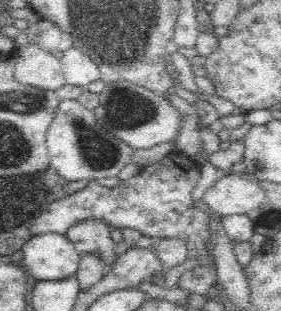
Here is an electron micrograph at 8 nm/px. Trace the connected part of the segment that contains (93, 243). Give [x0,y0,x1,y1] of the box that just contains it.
[64,218,120,266]

